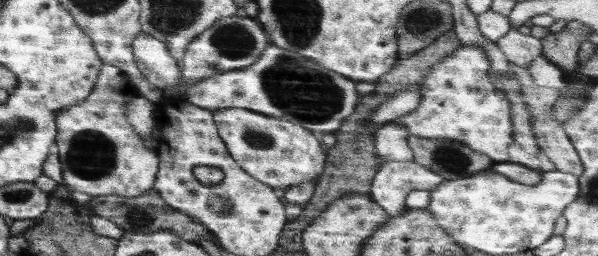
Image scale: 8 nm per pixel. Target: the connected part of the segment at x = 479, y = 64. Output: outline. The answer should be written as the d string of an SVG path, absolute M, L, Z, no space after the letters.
M462 45L447 57L443 57L441 63L433 66L428 74L424 74L424 80L418 87L423 99L419 101L417 108L407 115L393 119L392 122L401 124L407 130L408 136L447 138L471 150L477 150L491 160L509 160L507 150L514 138L511 101L500 88L497 89L489 81L489 72L492 70L490 65L485 49Z

